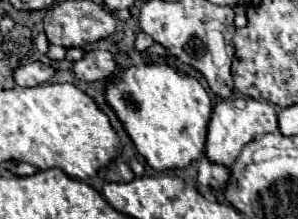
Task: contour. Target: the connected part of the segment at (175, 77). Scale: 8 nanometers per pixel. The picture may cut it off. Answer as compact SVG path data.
M166 63L132 65L104 81L104 99L152 169L180 169L202 157L212 99L198 79Z

